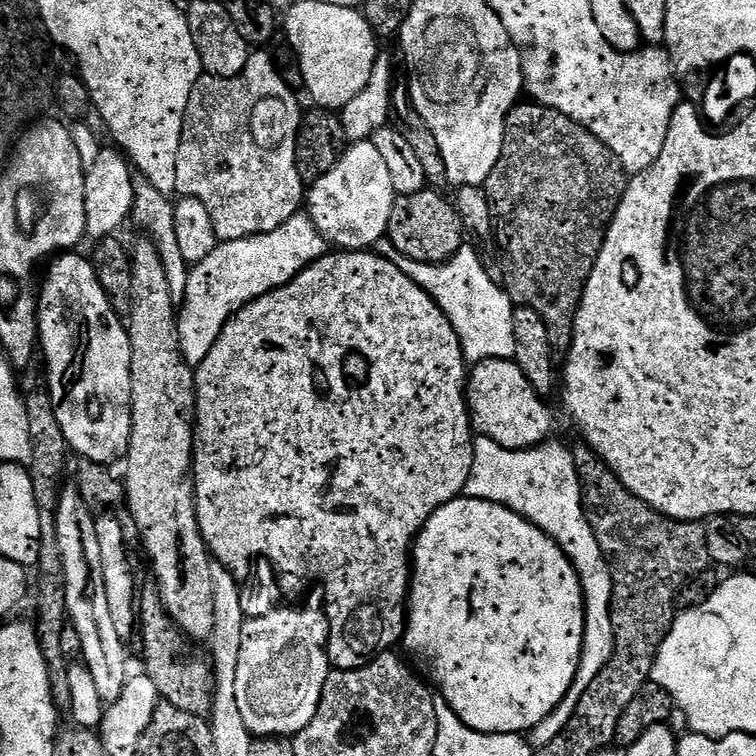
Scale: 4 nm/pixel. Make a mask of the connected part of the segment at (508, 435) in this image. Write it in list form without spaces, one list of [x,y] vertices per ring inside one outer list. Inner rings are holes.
[[[481,360],[469,371],[466,381],[468,415],[480,436],[514,450],[534,448],[545,443],[545,401],[530,386],[526,374],[512,360]]]

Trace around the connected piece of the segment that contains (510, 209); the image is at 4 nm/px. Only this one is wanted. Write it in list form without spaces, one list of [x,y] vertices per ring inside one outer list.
[[[517,102],[510,110],[510,114],[506,118],[506,126],[504,127],[502,154],[498,158],[498,162],[494,166],[490,178],[482,187],[484,193],[488,195],[488,205],[492,211],[495,243],[500,243],[500,252],[504,255],[505,262],[508,263],[508,269],[504,272],[504,280],[502,276],[502,287],[504,291],[507,292],[508,297],[511,298],[513,305],[521,308],[529,308],[530,310],[534,310],[534,313],[542,316],[542,320],[546,323],[553,355],[564,356],[567,355],[567,352],[572,346],[576,308],[580,304],[586,282],[594,270],[596,259],[604,245],[604,234],[608,231],[608,224],[611,222],[612,215],[618,210],[618,206],[622,202],[624,191],[628,188],[630,176],[629,173],[624,171],[622,162],[618,162],[615,154],[613,154],[598,137],[590,134],[590,130],[586,130],[578,122],[566,118],[566,114],[562,114],[553,108],[547,108],[544,104],[535,102],[524,103],[525,102]]]

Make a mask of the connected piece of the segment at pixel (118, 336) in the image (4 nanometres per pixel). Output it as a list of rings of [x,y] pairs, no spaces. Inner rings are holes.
[[[69,250],[57,255],[47,265],[48,273],[45,276],[43,273],[38,288],[38,344],[48,363],[46,385],[52,394],[58,423],[69,449],[75,455],[77,452],[80,460],[116,466],[128,455],[132,433],[132,347],[125,321],[112,309],[102,290],[102,282],[98,282],[95,263],[89,257],[87,260],[76,254]]]

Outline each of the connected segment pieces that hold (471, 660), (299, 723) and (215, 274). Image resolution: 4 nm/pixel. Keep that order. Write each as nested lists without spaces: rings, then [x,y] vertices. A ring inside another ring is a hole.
[[[457,498],[441,506],[424,523],[423,530],[414,541],[414,559],[411,561],[411,585],[407,595],[406,613],[407,624],[404,627],[402,647],[404,646],[412,655],[411,663],[427,677],[431,687],[438,693],[439,699],[445,700],[454,710],[454,714],[458,714],[460,721],[474,730],[490,734],[531,733],[533,728],[541,724],[563,702],[568,691],[572,689],[584,645],[584,591],[580,579],[563,550],[541,528],[534,526],[506,506],[485,500]]]
[[[261,577],[258,584],[267,590],[258,588],[247,589],[246,595],[243,595],[243,612],[244,622],[242,630],[242,650],[238,654],[238,670],[236,671],[236,693],[238,694],[238,710],[242,710],[242,720],[246,722],[249,732],[253,737],[263,738],[266,736],[282,736],[285,738],[295,737],[296,733],[302,729],[309,727],[314,718],[314,714],[318,710],[318,702],[322,698],[322,690],[326,686],[326,678],[330,671],[330,663],[328,660],[328,651],[326,646],[329,638],[329,626],[326,620],[326,614],[323,609],[318,608],[282,608],[276,605],[276,590],[273,587],[276,584],[273,577]]]
[[[306,214],[291,216],[278,230],[270,230],[265,236],[226,240],[216,245],[206,258],[191,265],[186,294],[178,312],[180,345],[186,362],[199,366],[234,313],[267,292],[289,284],[302,269],[324,257],[329,248],[328,241]]]

